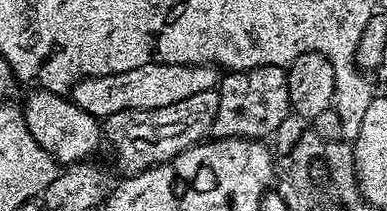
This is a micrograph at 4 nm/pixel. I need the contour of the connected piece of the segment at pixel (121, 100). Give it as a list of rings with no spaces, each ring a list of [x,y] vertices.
[[[152,60],[141,64],[141,68],[131,66],[129,72],[113,72],[109,76],[82,78],[71,87],[69,97],[77,104],[77,108],[102,120],[113,116],[113,112],[169,108],[169,104],[189,100],[189,96],[197,96],[197,92],[216,89],[220,81],[220,71],[214,65],[165,64],[161,60]]]

